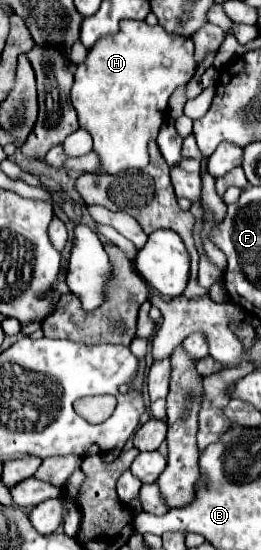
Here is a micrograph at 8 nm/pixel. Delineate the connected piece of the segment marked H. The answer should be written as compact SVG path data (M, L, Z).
M122 21L120 33L116 33L116 37L104 37L104 41L98 41L88 51L86 61L76 67L70 99L78 111L80 127L86 129L94 139L94 151L100 155L106 173L114 175L122 169L142 169L148 165L148 143L160 133L164 123L162 113L168 111L168 99L176 87L186 85L192 79L194 71L194 41L174 37L160 25L150 27L146 21Z

